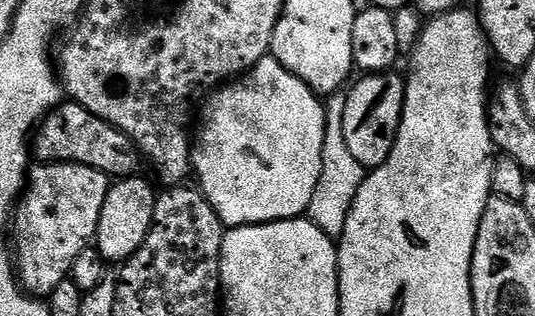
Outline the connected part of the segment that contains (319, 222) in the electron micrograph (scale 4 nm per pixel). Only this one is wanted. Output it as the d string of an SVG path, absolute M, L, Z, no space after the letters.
M335 93L325 100L326 109L326 136L324 137L324 153L322 154L322 168L320 169L320 181L316 181L316 193L312 193L312 201L308 205L306 215L311 223L315 223L320 230L332 240L339 240L344 233L344 225L348 225L348 213L352 209L352 201L356 201L356 193L360 193L360 185L366 180L367 168L352 157L348 150L348 144L344 141L344 105L346 96L342 93Z

